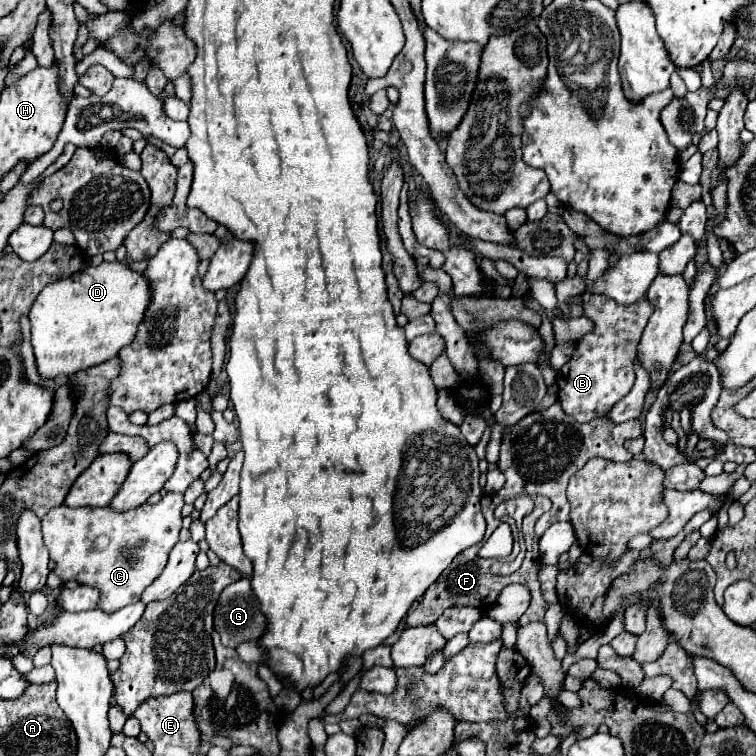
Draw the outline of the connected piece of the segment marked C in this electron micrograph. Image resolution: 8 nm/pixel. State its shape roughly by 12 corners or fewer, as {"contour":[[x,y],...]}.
{"contour":[[182,494],[128,512],[52,508],[44,544],[102,612],[140,600],[182,528]]}

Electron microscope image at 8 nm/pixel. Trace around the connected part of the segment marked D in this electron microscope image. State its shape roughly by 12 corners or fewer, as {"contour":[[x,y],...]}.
{"contour":[[124,262],[48,284],[28,314],[40,378],[116,358],[150,302]]}

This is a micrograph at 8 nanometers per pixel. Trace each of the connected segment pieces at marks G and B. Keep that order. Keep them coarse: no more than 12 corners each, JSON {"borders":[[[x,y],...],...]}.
{"borders":[[[244,576],[214,608],[222,644],[236,648],[264,634],[266,616]],[[586,296],[594,328],[556,378],[578,422],[630,392],[636,346],[654,308]]]}

